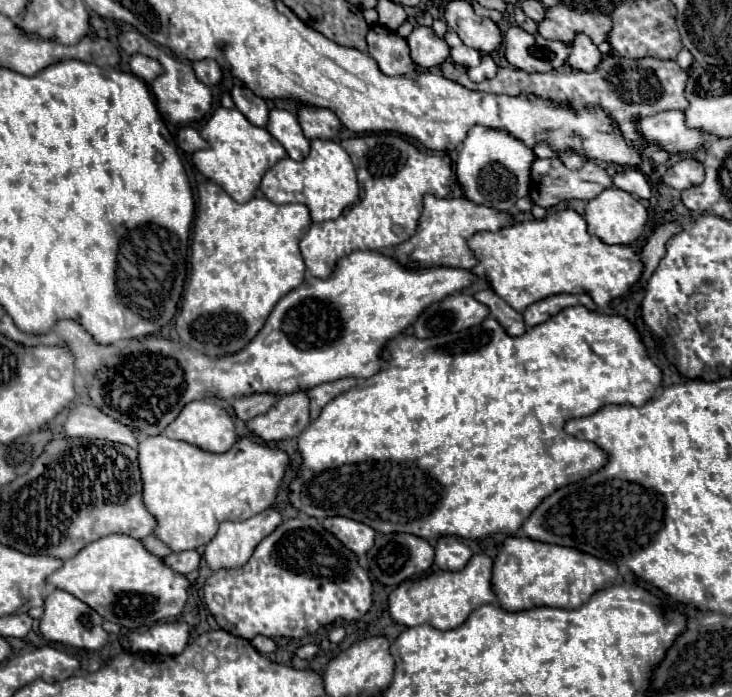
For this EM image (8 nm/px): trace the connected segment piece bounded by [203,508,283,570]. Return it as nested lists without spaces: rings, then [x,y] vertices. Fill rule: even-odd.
[[[267,508],[239,522],[227,520],[219,526],[219,532],[207,544],[203,558],[211,570],[243,566],[251,558],[255,546],[267,538],[281,524],[281,520],[283,516],[275,508]]]

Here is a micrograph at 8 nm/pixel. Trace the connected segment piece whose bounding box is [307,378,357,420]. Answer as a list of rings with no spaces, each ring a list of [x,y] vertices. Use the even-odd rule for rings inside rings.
[[[339,378],[335,382],[327,382],[327,384],[321,384],[321,386],[307,390],[309,400],[311,400],[311,420],[319,418],[323,406],[327,406],[337,394],[351,390],[353,386],[357,386],[357,378]]]

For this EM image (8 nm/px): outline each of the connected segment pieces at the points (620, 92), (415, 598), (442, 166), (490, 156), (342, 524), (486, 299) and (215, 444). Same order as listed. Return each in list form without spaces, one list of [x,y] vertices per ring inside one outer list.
[[[615,52],[607,54],[601,64],[593,72],[583,72],[573,68],[569,62],[565,62],[561,68],[551,70],[547,74],[527,74],[517,68],[499,68],[495,78],[483,80],[483,82],[471,82],[467,76],[467,70],[453,64],[451,60],[445,60],[441,64],[441,74],[469,90],[481,90],[487,94],[507,94],[507,96],[519,96],[519,94],[537,94],[543,100],[551,100],[559,104],[561,108],[569,110],[583,110],[583,108],[601,108],[615,124],[617,132],[623,136],[623,140],[637,150],[643,158],[653,160],[655,164],[665,166],[671,154],[655,144],[655,142],[641,142],[637,122],[643,118],[649,118],[663,110],[683,110],[687,106],[683,90],[685,90],[685,78],[687,72],[675,62],[675,60],[659,60],[659,58],[625,58]]]
[[[475,554],[467,562],[467,566],[463,570],[457,570],[457,572],[431,572],[431,574],[425,574],[425,576],[419,576],[419,578],[405,580],[403,584],[399,584],[389,594],[389,612],[391,612],[391,618],[397,624],[403,624],[403,626],[431,624],[431,626],[437,626],[439,630],[457,628],[457,626],[461,626],[469,618],[469,614],[477,606],[483,606],[485,602],[493,602],[493,604],[497,602],[497,596],[495,596],[493,584],[491,584],[491,572],[493,572],[493,558],[489,558],[487,554]]]
[[[373,132],[373,134],[365,134],[365,136],[345,138],[345,140],[341,140],[341,146],[347,150],[347,154],[351,156],[351,160],[357,168],[361,200],[355,202],[351,208],[347,208],[347,212],[341,214],[337,220],[313,224],[311,230],[305,234],[305,238],[301,240],[301,252],[303,252],[305,266],[317,278],[329,278],[333,274],[339,258],[351,254],[357,248],[377,250],[377,248],[397,246],[397,244],[409,240],[419,228],[419,218],[421,218],[421,210],[423,210],[423,194],[435,194],[439,198],[447,196],[449,180],[451,180],[451,172],[453,172],[449,154],[419,150],[405,136],[395,134],[395,132]]]
[[[473,126],[467,138],[461,142],[459,158],[455,162],[457,180],[467,198],[477,204],[485,204],[497,210],[513,210],[517,200],[529,194],[529,174],[535,152],[523,140],[515,138],[507,130]]]
[[[331,516],[323,520],[323,526],[337,534],[337,538],[341,538],[341,542],[345,546],[349,546],[349,550],[353,550],[357,556],[365,554],[371,546],[373,546],[373,538],[375,538],[375,530],[363,522],[345,518],[345,516]]]
[[[485,288],[485,290],[479,290],[475,294],[475,298],[479,302],[483,302],[485,306],[489,306],[491,314],[501,322],[501,326],[505,328],[507,334],[513,334],[513,336],[521,336],[525,332],[525,322],[523,322],[523,314],[517,312],[515,308],[511,308],[501,296],[497,296],[491,288]]]
[[[209,400],[185,404],[181,414],[165,428],[165,434],[175,440],[193,442],[209,452],[225,452],[237,440],[231,414]]]

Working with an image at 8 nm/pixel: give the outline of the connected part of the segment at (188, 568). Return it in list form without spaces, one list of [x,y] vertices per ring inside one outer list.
[[[185,550],[185,552],[173,552],[169,556],[165,556],[165,562],[181,572],[181,574],[189,574],[193,572],[195,568],[199,568],[199,562],[201,562],[201,554],[197,550]]]

